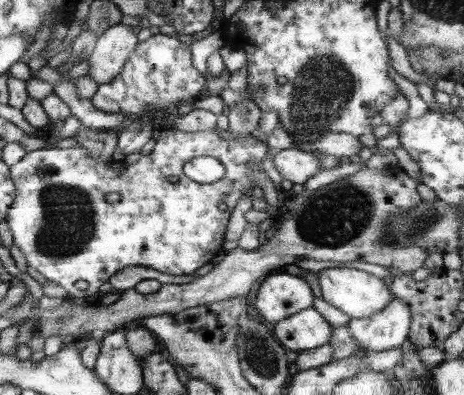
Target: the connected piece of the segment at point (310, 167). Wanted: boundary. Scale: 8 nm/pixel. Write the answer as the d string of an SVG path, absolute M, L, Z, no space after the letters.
M297 148L275 152L274 166L283 180L292 181L294 184L304 184L322 170L314 154L302 152Z

